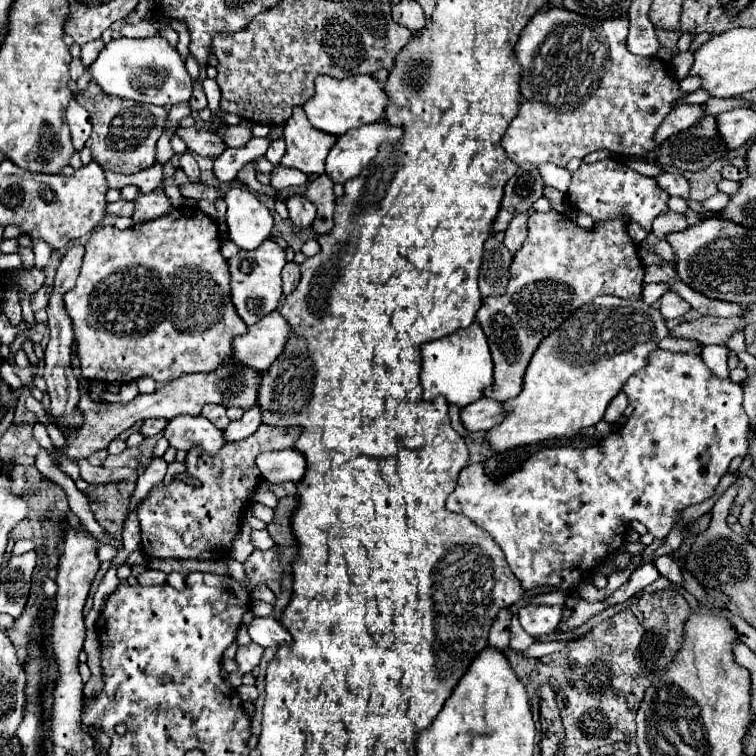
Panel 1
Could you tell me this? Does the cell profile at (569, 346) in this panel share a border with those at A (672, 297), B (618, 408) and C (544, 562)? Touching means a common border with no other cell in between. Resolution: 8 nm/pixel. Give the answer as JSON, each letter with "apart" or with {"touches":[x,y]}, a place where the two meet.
{"A":{"touches":[662,315]},"B":{"touches":[609,402]},"C":{"touches":[639,369]}}

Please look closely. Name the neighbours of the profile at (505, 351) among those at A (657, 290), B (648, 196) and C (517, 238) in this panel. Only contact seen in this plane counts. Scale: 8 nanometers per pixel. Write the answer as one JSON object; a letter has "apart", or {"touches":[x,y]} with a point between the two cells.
{"A":{"touches":[642,290]},"B":{"touches":[613,219]},"C":{"touches":[525,237]}}

